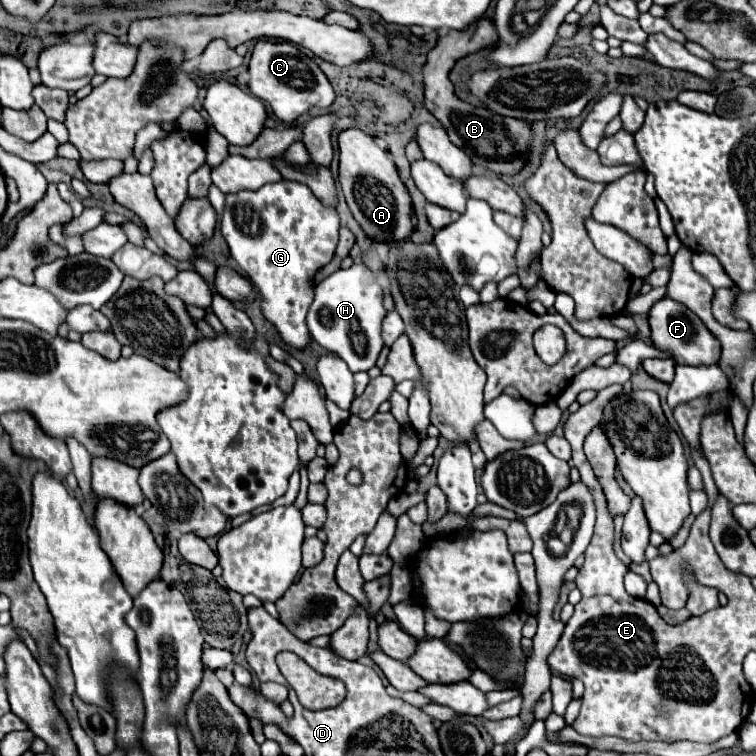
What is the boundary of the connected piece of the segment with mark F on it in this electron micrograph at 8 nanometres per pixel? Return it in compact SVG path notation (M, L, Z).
M661 299L649 309L649 327L651 327L651 339L657 349L667 349L673 353L675 363L681 365L711 365L717 363L721 357L721 343L715 341L715 337L707 331L703 321L695 317L687 307L679 305L671 299Z

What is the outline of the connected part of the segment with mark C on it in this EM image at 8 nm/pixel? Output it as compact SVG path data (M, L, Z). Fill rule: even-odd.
M263 39L255 43L251 61L249 61L249 89L255 97L269 103L273 113L283 121L291 123L311 107L327 109L335 101L335 93L323 71L317 63L299 51L289 41L275 41Z

